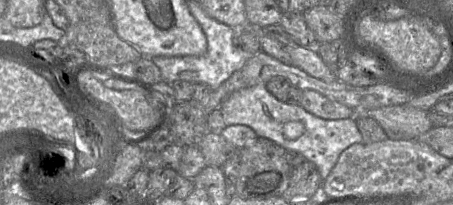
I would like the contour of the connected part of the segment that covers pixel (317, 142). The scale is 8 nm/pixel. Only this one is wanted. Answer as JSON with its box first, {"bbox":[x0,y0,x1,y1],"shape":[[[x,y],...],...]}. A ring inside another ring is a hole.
{"bbox":[219,84,362,181],"shape":[[[266,84],[244,87],[234,91],[219,107],[222,110],[226,126],[246,125],[254,130],[258,137],[267,138],[287,151],[301,153],[307,161],[314,163],[324,181],[336,164],[340,154],[353,144],[362,142],[362,135],[354,118],[326,120],[306,111],[301,105],[291,105],[276,99],[266,88]]]}

